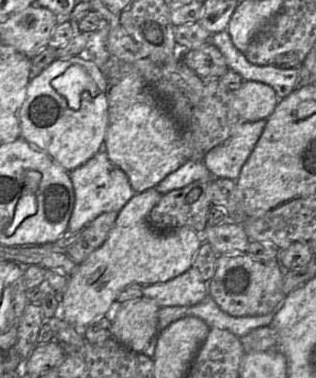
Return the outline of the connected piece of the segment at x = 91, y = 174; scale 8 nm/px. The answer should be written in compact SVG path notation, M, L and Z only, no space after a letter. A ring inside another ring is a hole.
M104 149L69 174L74 190L74 207L67 229L69 231L82 230L102 213L118 213L136 194L126 173L111 162Z

